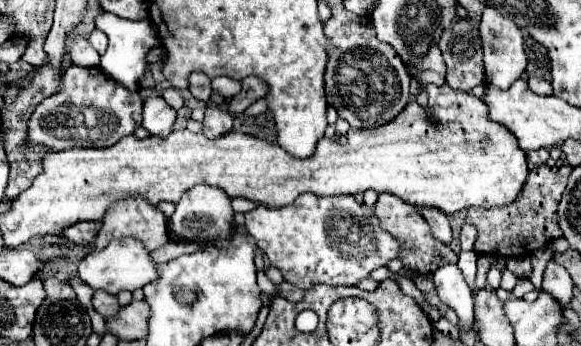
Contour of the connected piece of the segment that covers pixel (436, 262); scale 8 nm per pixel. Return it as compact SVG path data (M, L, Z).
M379 195L375 209L373 209L375 217L379 219L379 225L383 231L395 235L395 239L399 241L399 259L405 263L405 267L413 273L419 275L429 275L435 273L435 269L439 269L443 263L457 263L457 255L451 251L451 247L439 243L437 239L431 239L431 229L427 227L427 221L423 219L423 215L419 215L419 211L415 211L415 207L407 207L407 203L399 203L399 199L395 199L395 195Z

